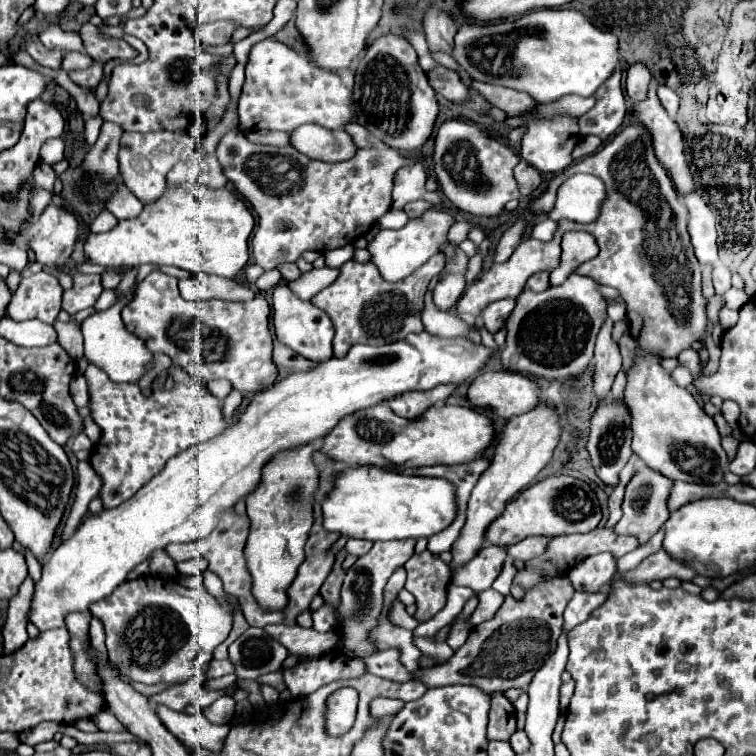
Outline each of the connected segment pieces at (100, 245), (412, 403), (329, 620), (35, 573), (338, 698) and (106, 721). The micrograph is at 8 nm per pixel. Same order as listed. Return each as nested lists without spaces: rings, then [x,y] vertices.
[[[167,184],[163,196],[155,200],[155,204],[145,204],[143,212],[137,218],[119,220],[117,226],[105,234],[89,234],[85,242],[85,254],[91,258],[93,264],[101,266],[139,266],[139,264],[169,264],[191,274],[217,274],[223,278],[235,278],[237,272],[249,260],[247,240],[255,226],[255,218],[247,208],[245,200],[229,190],[223,188],[205,188],[203,184]]]
[[[441,384],[439,388],[431,388],[431,392],[403,392],[403,396],[393,396],[391,400],[387,400],[387,404],[397,416],[417,418],[429,406],[447,400],[447,396],[451,394],[453,394],[451,384]]]
[[[323,604],[319,610],[313,612],[313,630],[317,632],[329,632],[337,626],[337,618],[335,618],[335,606],[331,604]]]
[[[25,548],[25,551],[28,574],[33,578],[34,583],[37,583],[41,578],[42,566],[29,549]]]
[[[349,687],[335,691],[327,700],[327,732],[342,736],[353,726],[356,717],[358,695],[349,692]]]
[[[99,712],[99,716],[93,718],[93,722],[99,726],[99,730],[105,730],[105,732],[123,732],[123,724],[111,714],[111,712]]]

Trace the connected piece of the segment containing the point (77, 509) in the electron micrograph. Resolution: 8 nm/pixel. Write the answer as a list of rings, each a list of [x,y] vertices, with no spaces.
[[[79,462],[77,464],[77,488],[75,488],[75,502],[71,504],[71,512],[67,514],[65,518],[65,524],[63,524],[63,530],[59,534],[59,544],[65,542],[73,530],[79,526],[81,518],[85,516],[87,512],[87,504],[91,502],[91,498],[95,498],[99,494],[99,488],[101,488],[101,480],[99,476],[95,476],[93,468],[89,462]]]

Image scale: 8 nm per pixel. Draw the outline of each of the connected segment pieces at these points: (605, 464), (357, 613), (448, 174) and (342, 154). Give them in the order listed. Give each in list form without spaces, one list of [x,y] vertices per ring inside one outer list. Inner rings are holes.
[[[607,396],[605,400],[601,400],[601,404],[597,406],[593,418],[591,418],[591,430],[589,430],[589,442],[587,442],[587,450],[591,454],[591,462],[593,468],[597,472],[597,476],[611,488],[615,488],[619,484],[619,474],[623,470],[623,466],[629,462],[633,450],[631,450],[631,428],[629,428],[629,412],[623,404],[623,400],[619,398],[617,402]]]
[[[389,540],[389,542],[375,542],[373,548],[357,558],[357,562],[347,570],[345,582],[341,588],[341,606],[339,616],[341,624],[337,630],[339,644],[343,646],[343,652],[353,658],[367,658],[373,654],[379,654],[379,648],[375,648],[375,642],[371,642],[369,634],[377,626],[377,620],[383,610],[383,588],[393,574],[395,568],[403,566],[409,556],[413,554],[415,540]]]
[[[447,120],[435,138],[435,174],[443,194],[463,212],[477,216],[497,216],[509,200],[521,198],[513,168],[519,156],[505,144],[485,136],[479,126],[463,120]]]
[[[305,124],[291,132],[291,146],[321,162],[349,160],[357,152],[357,144],[343,130],[327,130],[319,124]]]

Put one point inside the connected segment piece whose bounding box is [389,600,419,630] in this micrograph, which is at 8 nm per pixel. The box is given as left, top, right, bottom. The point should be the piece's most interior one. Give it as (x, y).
(398, 615)

